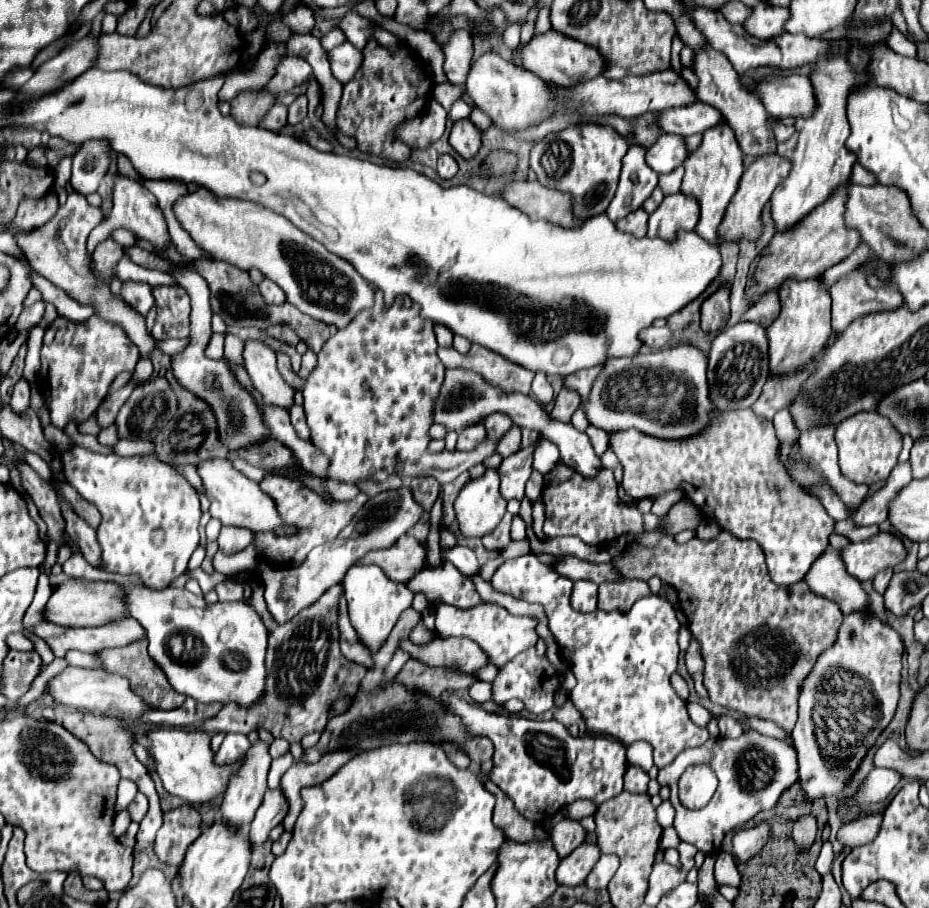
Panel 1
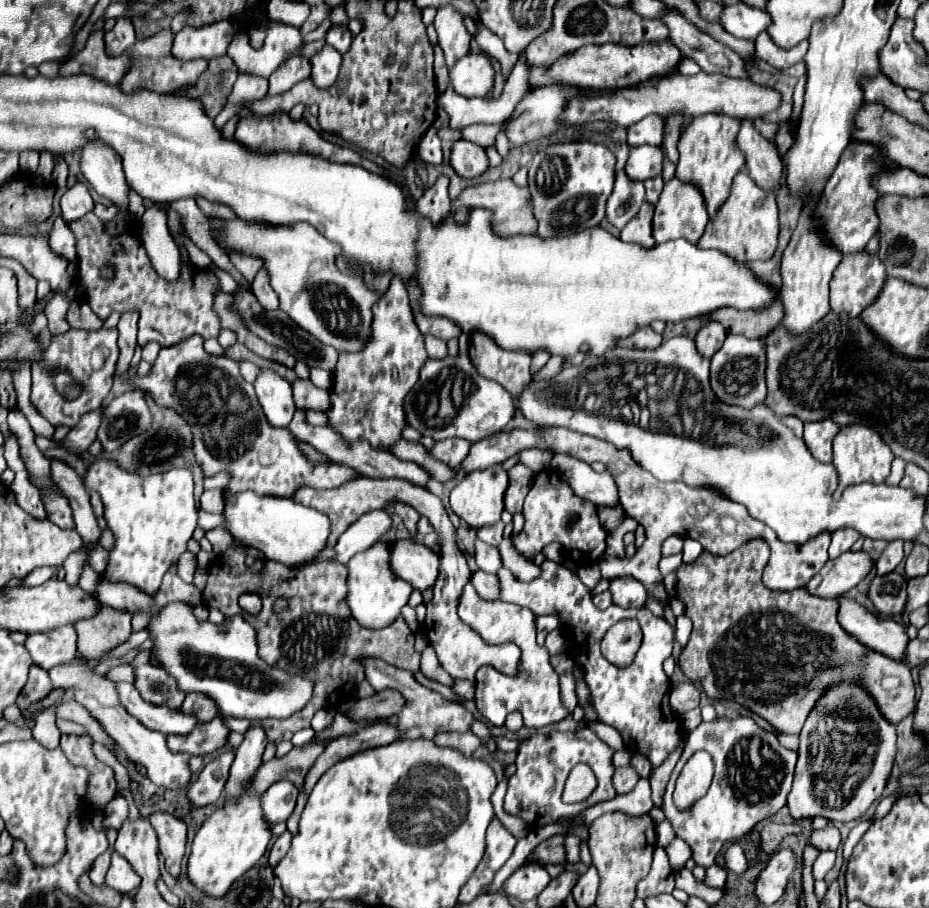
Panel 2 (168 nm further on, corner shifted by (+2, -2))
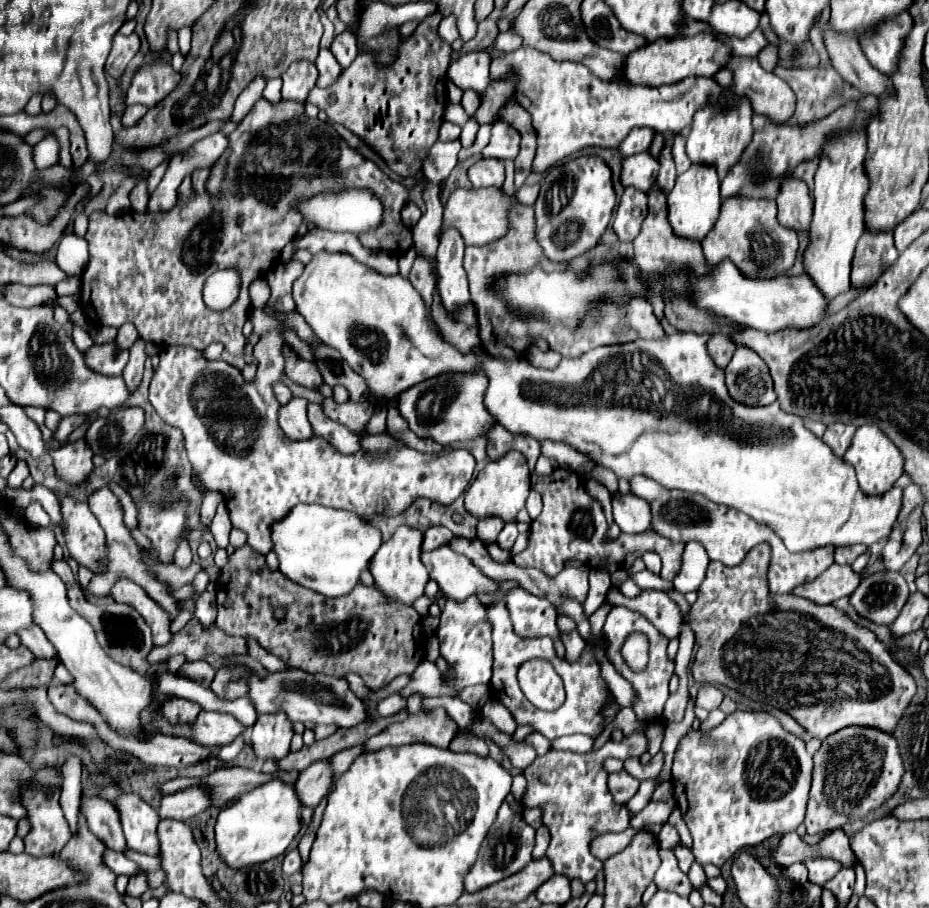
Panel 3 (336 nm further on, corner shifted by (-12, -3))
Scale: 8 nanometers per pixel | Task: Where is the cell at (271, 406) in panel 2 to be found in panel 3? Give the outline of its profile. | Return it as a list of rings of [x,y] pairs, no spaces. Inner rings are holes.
[[[292,396],[292,400],[278,410],[278,424],[284,434],[292,440],[306,440],[312,436],[312,426],[306,416],[308,400],[300,396]]]

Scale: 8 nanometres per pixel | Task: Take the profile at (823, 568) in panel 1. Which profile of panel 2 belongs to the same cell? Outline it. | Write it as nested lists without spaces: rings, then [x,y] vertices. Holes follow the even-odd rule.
[[[840,599],[838,621],[848,633],[852,633],[866,647],[894,661],[904,659],[904,651],[910,639],[906,635],[904,625],[900,625],[898,621],[876,617],[868,613],[862,605],[848,599]]]

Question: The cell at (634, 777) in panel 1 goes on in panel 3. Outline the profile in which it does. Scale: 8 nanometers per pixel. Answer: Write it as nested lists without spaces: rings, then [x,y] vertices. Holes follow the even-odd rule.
[[[626,770],[608,776],[608,788],[610,788],[614,800],[620,804],[626,804],[638,792],[638,786],[640,786],[640,780],[634,778],[632,774],[628,774]]]

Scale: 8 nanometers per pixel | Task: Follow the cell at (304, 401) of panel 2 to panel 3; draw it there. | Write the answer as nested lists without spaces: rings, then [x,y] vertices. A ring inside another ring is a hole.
[[[324,398],[322,400],[322,410],[328,418],[344,424],[352,432],[360,432],[366,422],[370,420],[374,406],[370,402],[344,402],[338,404],[334,398]]]

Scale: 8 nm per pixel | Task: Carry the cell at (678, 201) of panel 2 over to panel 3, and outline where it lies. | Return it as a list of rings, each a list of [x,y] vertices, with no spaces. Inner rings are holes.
[[[692,164],[690,170],[676,178],[676,186],[668,194],[668,220],[674,228],[674,234],[680,238],[700,242],[716,224],[718,214],[720,214],[720,180],[716,176],[716,170],[712,170],[712,166]]]

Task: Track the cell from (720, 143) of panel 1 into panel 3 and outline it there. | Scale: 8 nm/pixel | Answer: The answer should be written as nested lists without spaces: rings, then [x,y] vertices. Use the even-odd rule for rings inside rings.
[[[748,100],[740,102],[738,108],[714,112],[712,108],[698,110],[692,122],[692,132],[686,140],[686,154],[692,160],[692,164],[708,164],[714,166],[718,172],[718,178],[722,180],[728,170],[740,162],[740,154],[744,154],[744,148],[748,146],[754,128],[752,128],[752,106]]]

